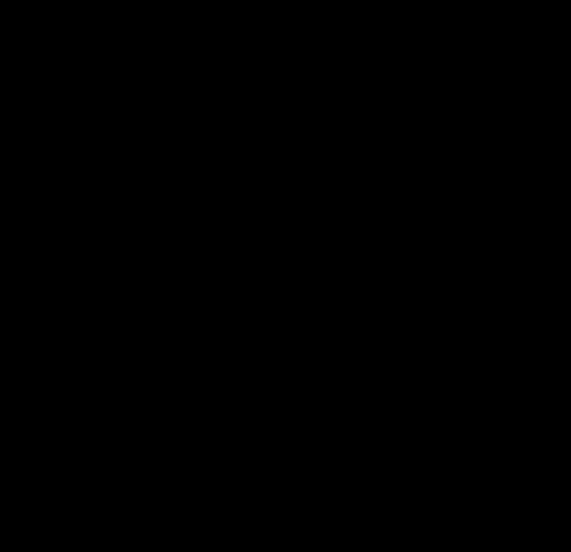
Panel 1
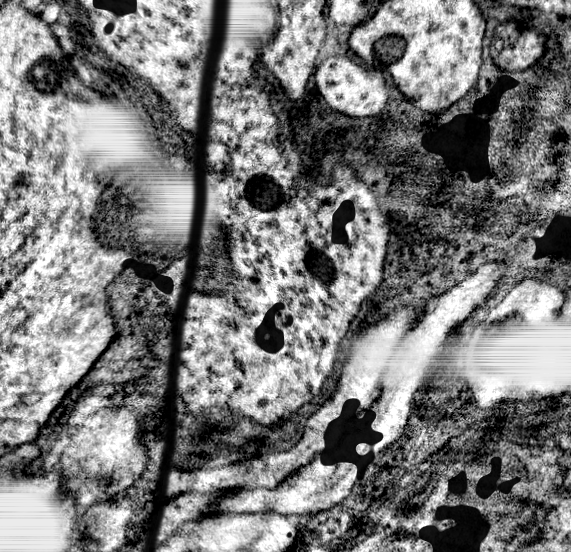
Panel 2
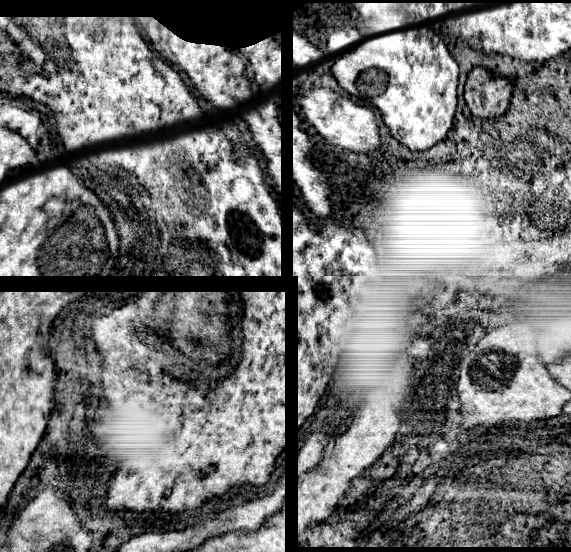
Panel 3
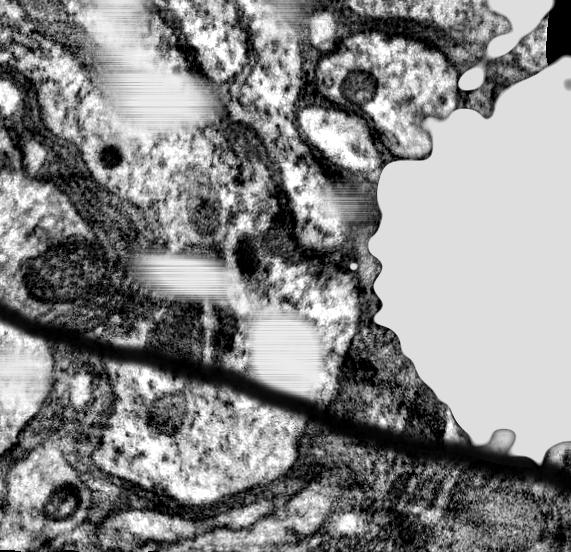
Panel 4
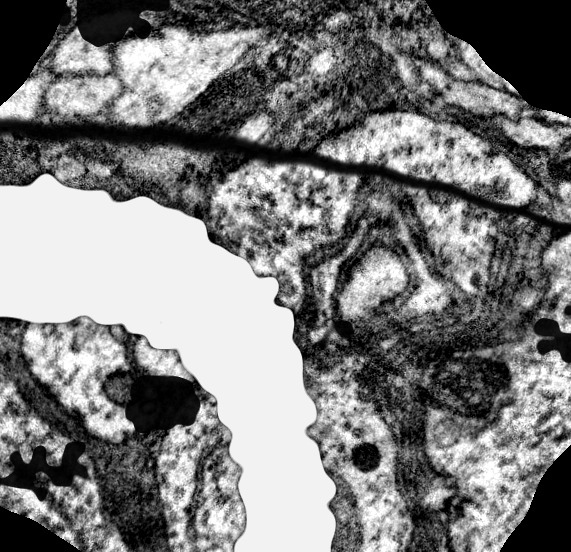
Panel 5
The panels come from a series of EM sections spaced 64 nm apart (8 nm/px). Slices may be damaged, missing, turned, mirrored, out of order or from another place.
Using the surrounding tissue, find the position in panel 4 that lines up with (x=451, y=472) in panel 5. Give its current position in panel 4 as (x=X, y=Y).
(x=26, y=198)

